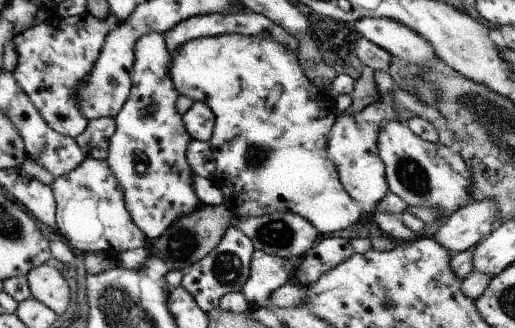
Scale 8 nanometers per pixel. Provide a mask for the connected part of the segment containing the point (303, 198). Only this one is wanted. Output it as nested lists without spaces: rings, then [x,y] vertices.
[[[223,34],[215,37],[204,37],[187,42],[182,47],[182,50],[179,50],[175,54],[171,68],[171,78],[173,87],[178,92],[178,95],[185,96],[194,103],[204,103],[215,116],[213,135],[208,141],[216,165],[213,181],[216,186],[219,186],[224,199],[223,204],[228,208],[234,219],[239,217],[250,218],[271,215],[276,211],[283,213],[291,212],[296,213],[305,221],[308,221],[318,231],[320,236],[323,234],[333,234],[333,232],[339,232],[346,228],[349,229],[349,226],[351,227],[352,224],[355,224],[359,220],[363,211],[341,185],[337,168],[328,156],[330,133],[338,116],[335,110],[335,100],[329,96],[329,93],[325,89],[317,88],[306,78],[302,70],[302,64],[299,63],[298,54],[295,51],[290,50],[286,45],[279,43],[277,40],[264,36]]]

